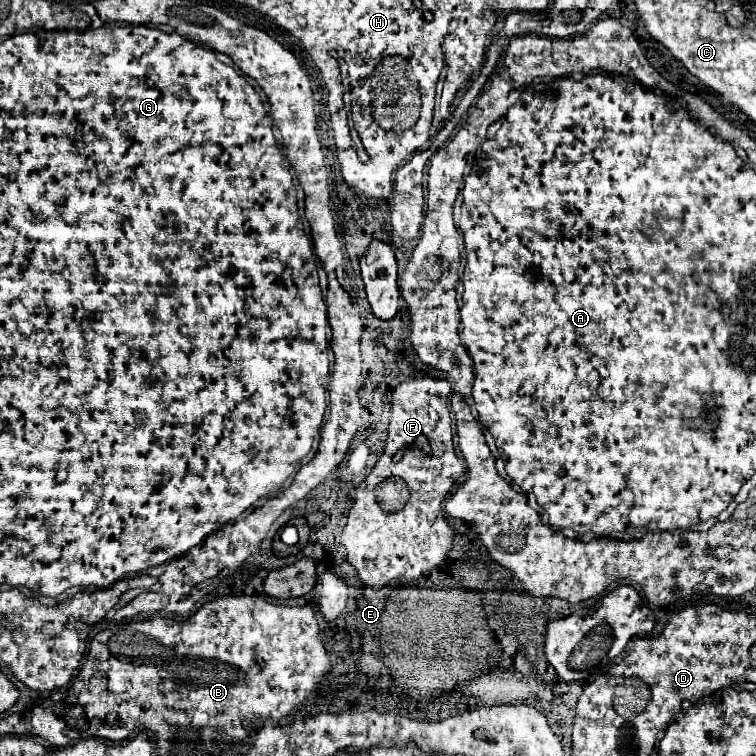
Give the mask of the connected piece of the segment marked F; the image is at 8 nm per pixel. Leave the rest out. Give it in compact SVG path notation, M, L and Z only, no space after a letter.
M409 378L393 390L393 416L389 424L389 438L385 450L373 472L357 488L349 520L343 530L343 546L347 560L357 568L365 586L381 590L391 580L419 580L429 570L443 564L453 544L453 526L443 516L443 501L455 484L452 474L463 473L464 466L455 456L453 428L447 408L451 388L447 380L437 378Z

